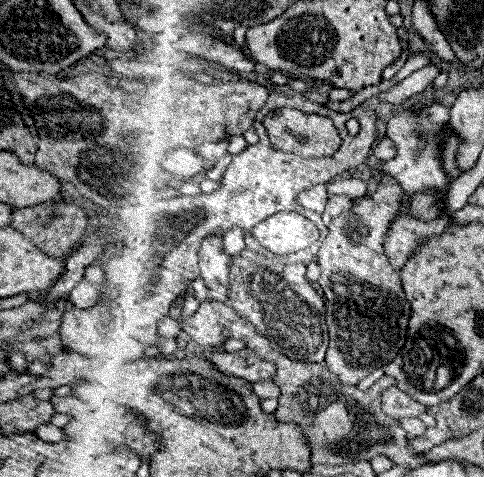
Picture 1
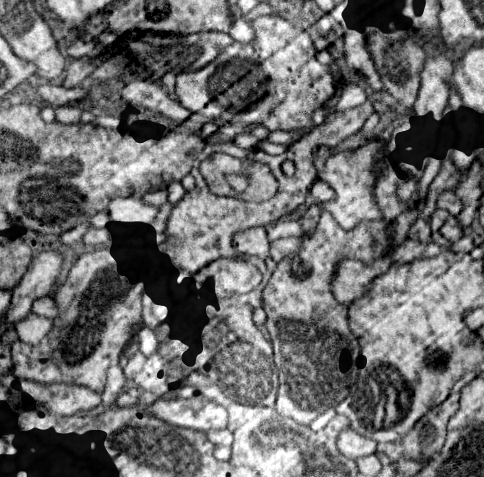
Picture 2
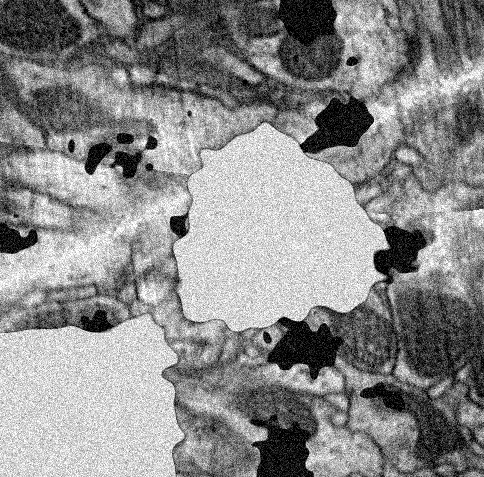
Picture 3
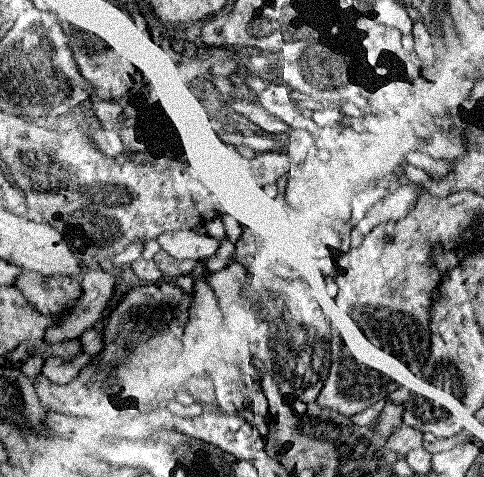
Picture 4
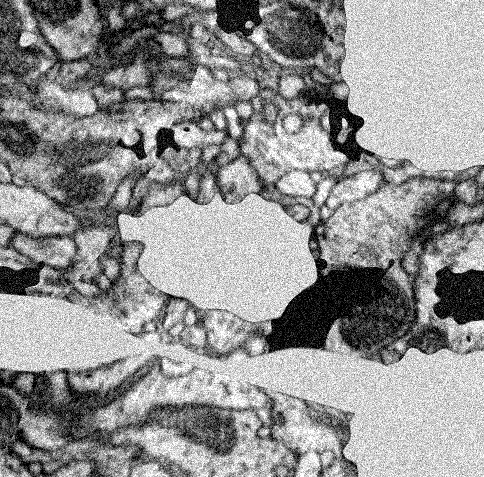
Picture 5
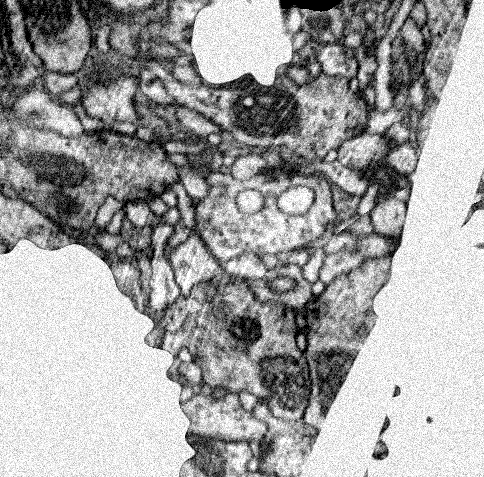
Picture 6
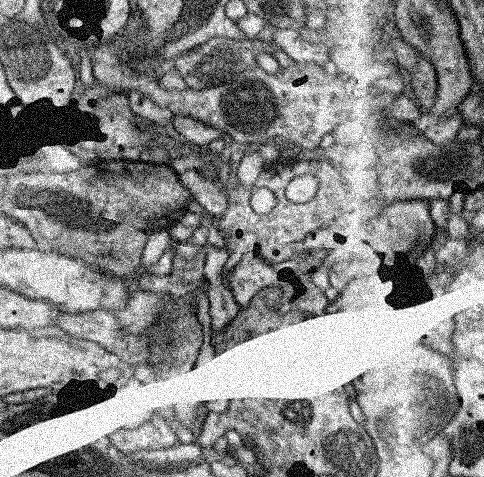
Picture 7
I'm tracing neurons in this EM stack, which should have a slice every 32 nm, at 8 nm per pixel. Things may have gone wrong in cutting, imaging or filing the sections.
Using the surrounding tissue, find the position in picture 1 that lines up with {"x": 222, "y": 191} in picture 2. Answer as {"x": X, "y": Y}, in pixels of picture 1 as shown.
{"x": 284, "y": 146}

